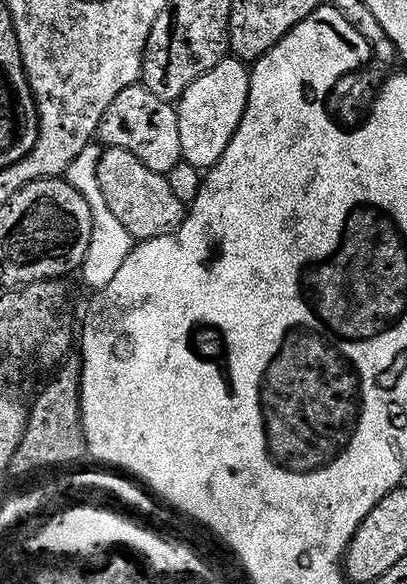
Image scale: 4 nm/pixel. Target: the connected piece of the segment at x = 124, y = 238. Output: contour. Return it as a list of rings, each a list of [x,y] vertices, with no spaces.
[[[98,143],[84,147],[84,151],[80,151],[80,155],[76,155],[76,159],[68,166],[64,174],[65,180],[70,182],[73,189],[78,189],[86,196],[94,220],[88,255],[80,270],[80,276],[86,280],[90,291],[108,287],[108,283],[112,283],[112,279],[116,279],[120,267],[124,267],[124,259],[128,259],[128,255],[134,250],[136,244],[134,236],[126,230],[124,223],[120,223],[120,219],[112,213],[112,207],[108,205],[102,194],[98,178],[98,164],[101,163],[103,152],[103,146]]]

